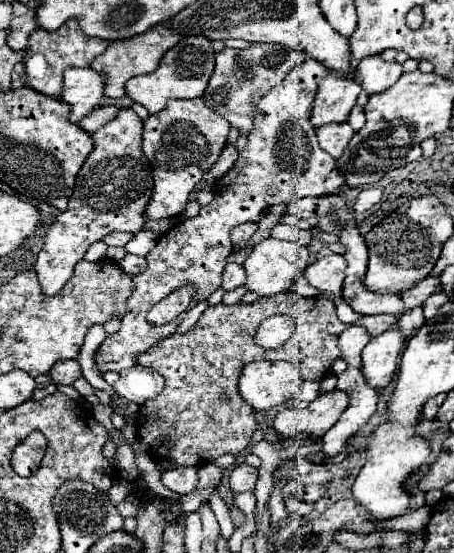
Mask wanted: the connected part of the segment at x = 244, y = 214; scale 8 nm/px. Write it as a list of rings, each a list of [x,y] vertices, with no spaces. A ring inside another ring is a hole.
[[[305,59],[257,103],[255,129],[253,133],[249,133],[247,149],[239,155],[235,165],[219,179],[217,187],[221,187],[221,191],[217,191],[213,205],[201,207],[197,217],[185,219],[183,223],[169,229],[159,239],[159,243],[145,255],[147,269],[131,277],[135,287],[127,299],[127,311],[123,315],[121,329],[105,337],[95,353],[95,365],[101,375],[105,371],[119,373],[125,367],[133,367],[141,353],[145,353],[157,341],[175,333],[185,313],[161,327],[147,321],[149,309],[157,301],[165,299],[173,289],[185,283],[197,283],[197,299],[207,299],[219,287],[227,255],[233,251],[229,233],[235,225],[259,221],[263,209],[277,203],[287,203],[293,197],[325,195],[323,183],[329,171],[335,167],[335,159],[319,149],[315,127],[309,119],[317,85],[329,73],[331,69],[321,61]]]

